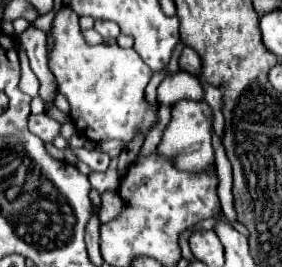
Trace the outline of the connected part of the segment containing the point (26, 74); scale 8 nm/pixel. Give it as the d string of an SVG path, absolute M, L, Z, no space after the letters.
M19 50L18 55L21 67L21 83L19 83L19 87L29 97L39 97L39 83L37 83L37 77L33 75L33 71L31 71L29 59L23 50Z

